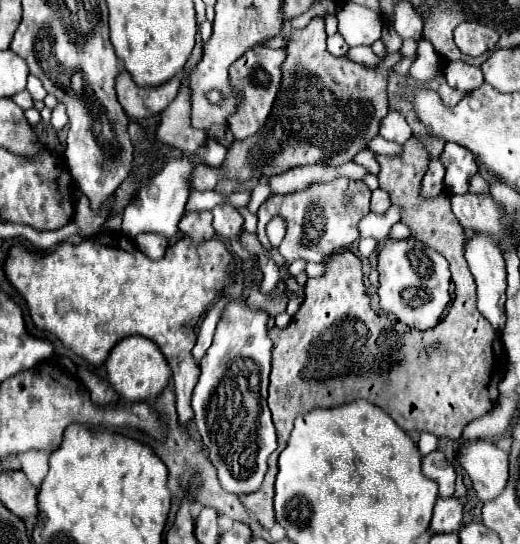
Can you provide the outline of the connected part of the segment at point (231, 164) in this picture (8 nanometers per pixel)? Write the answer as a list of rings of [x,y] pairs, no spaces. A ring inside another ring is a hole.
[[[321,16],[311,18],[305,28],[291,28],[291,34],[287,34],[285,40],[287,56],[283,62],[281,88],[265,126],[247,140],[235,140],[227,152],[223,168],[195,168],[191,178],[193,190],[213,190],[221,180],[247,182],[251,178],[261,178],[271,164],[291,168],[297,162],[297,154],[293,152],[323,152],[323,158],[317,158],[317,164],[341,166],[353,160],[355,154],[379,136],[381,120],[389,114],[387,80],[393,66],[403,58],[401,50],[389,54],[375,68],[337,58],[327,52],[327,34]],[[279,146],[283,146],[283,150],[273,154],[269,162],[263,162],[263,152],[279,150]]]

